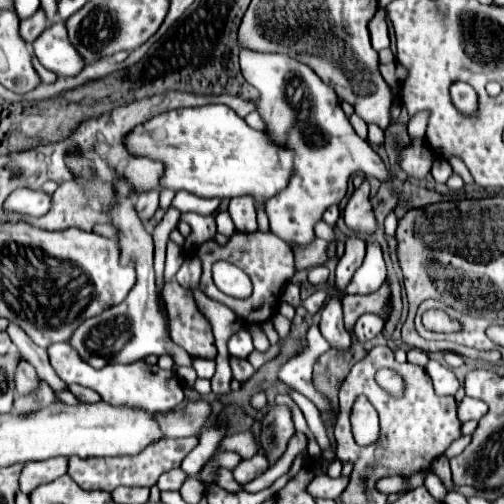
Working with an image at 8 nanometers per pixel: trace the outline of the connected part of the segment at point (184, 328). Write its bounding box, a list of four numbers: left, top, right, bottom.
[163,278,217,358]

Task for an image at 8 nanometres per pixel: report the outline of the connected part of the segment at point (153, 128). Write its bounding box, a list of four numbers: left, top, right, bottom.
[125,104,295,230]

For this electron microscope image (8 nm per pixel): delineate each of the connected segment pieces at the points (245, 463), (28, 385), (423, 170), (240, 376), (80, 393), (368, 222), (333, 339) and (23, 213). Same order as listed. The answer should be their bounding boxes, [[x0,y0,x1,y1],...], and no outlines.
[[233,454,269,484],[15,360,37,392],[397,140,437,178],[230,356,255,382],[69,386,99,402],[345,176,375,234],[319,298,351,354],[3,188,51,218]]

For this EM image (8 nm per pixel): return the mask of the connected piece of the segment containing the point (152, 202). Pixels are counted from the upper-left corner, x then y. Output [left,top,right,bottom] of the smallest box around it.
[133,192,159,220]

